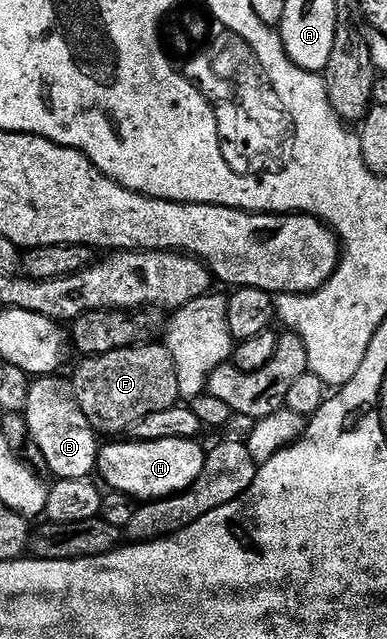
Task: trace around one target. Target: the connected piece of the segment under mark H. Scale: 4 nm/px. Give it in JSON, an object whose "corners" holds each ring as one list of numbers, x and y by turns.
{"corners":[[166,439,166,440,142,440,142,441,129,441,130,443,116,443,120,441,108,441,99,448,99,466,98,475,105,479,109,484,107,485,113,491,121,491,127,495,132,496,137,501,151,501,153,499,167,499,169,495,178,495,180,492,185,491,189,485,199,477,204,468,204,456,206,454,205,448,199,447,199,442,196,439]]}

